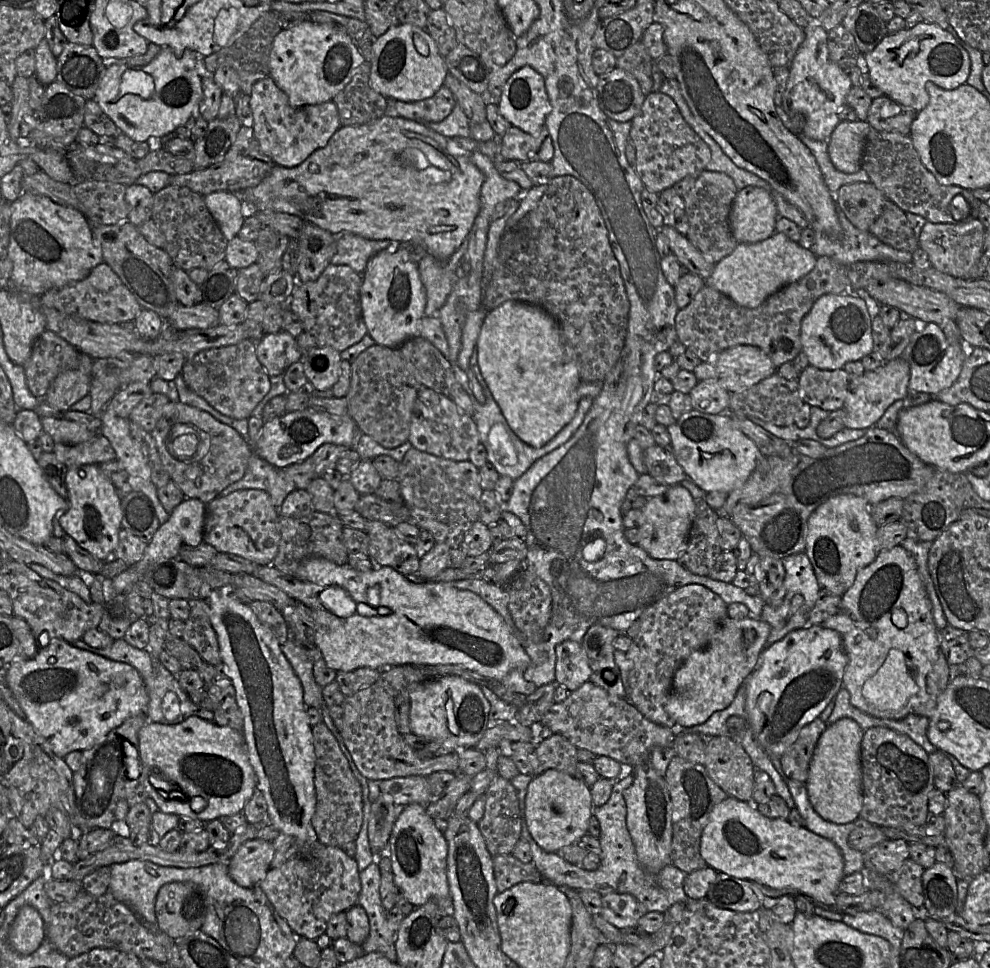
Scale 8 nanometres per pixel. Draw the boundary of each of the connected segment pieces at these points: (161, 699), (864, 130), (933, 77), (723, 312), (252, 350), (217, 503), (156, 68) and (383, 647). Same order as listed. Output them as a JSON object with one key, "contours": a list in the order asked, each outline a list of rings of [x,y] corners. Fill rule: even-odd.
{"contours":[[[[124,639],[114,640],[107,648],[93,648],[83,640],[76,640],[71,644],[75,648],[102,656],[106,659],[129,664],[139,672],[149,696],[149,703],[146,710],[148,722],[173,725],[189,717],[198,717],[207,722],[213,722],[214,713],[195,705],[180,687],[177,675],[170,673],[159,660],[155,661],[145,649],[137,649],[128,644]]],[[[867,121],[842,122],[828,139],[828,154],[834,167],[843,173],[856,173],[862,169],[862,156],[866,137],[870,131]]],[[[929,22],[887,34],[872,51],[862,55],[862,65],[883,95],[916,112],[929,103],[926,82],[953,90],[967,82],[971,69],[968,52],[946,29]]],[[[826,256],[818,257],[813,270],[802,279],[779,289],[755,309],[741,307],[723,293],[704,285],[693,300],[676,314],[678,340],[702,362],[737,345],[756,346],[778,369],[782,364],[792,362],[802,351],[801,323],[815,301],[823,295],[846,294],[849,291],[846,266]]],[[[244,339],[234,345],[202,350],[186,359],[181,370],[186,386],[223,415],[248,419],[271,384],[270,376],[257,357],[256,342]]],[[[242,489],[218,496],[206,504],[203,541],[218,552],[241,556],[259,566],[272,565],[280,541],[279,516],[279,509],[263,490]]],[[[163,46],[160,53],[145,66],[132,66],[125,63],[108,64],[93,100],[121,133],[134,141],[144,142],[149,137],[163,137],[175,131],[192,116],[195,109],[198,109],[202,99],[202,78],[197,73],[196,61],[181,58],[171,48]]],[[[312,557],[302,562],[295,577],[326,587],[323,594],[328,592],[329,596],[336,596],[335,599],[345,599],[348,596],[355,603],[364,603],[374,608],[387,607],[391,610],[387,616],[366,617],[358,613],[341,617],[327,609],[312,610],[316,625],[315,647],[328,667],[336,672],[350,672],[362,667],[383,670],[401,665],[456,665],[500,681],[508,690],[526,696],[537,689],[534,683],[524,678],[530,658],[518,639],[500,614],[471,591],[457,589],[446,582],[414,583],[391,567],[382,566],[378,570],[361,572],[321,557]]]]}

